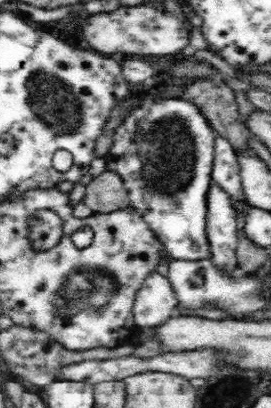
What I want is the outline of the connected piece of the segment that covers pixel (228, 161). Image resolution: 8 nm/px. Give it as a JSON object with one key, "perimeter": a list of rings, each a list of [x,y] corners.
{"perimeter":[[[217,136],[215,144],[215,160],[211,172],[211,182],[224,190],[230,197],[232,209],[236,211],[236,218],[243,214],[250,204],[242,186],[240,165],[234,147],[226,139]]]}

